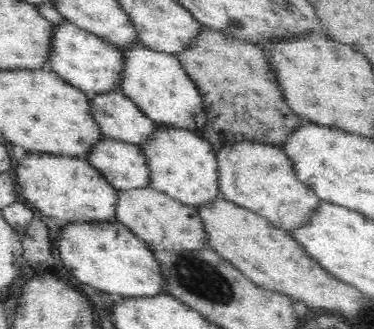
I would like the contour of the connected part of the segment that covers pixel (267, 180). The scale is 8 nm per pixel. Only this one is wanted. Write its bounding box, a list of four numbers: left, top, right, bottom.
[218,141,324,232]

